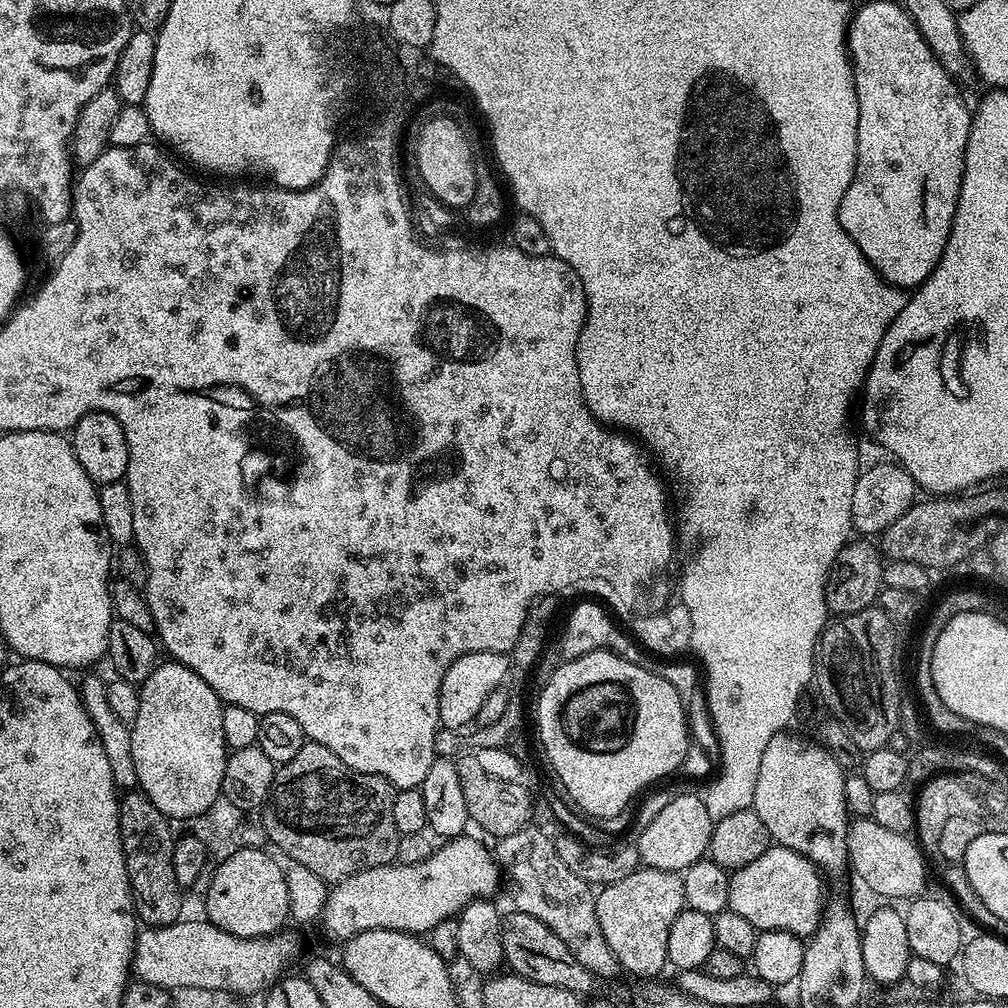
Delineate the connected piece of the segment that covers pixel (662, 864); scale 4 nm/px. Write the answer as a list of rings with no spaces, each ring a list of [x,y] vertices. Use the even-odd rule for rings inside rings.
[[[684,792],[668,800],[652,816],[652,821],[640,832],[640,841],[634,847],[640,852],[640,862],[645,868],[670,870],[683,874],[694,862],[708,856],[708,843],[712,837],[714,821],[706,812],[706,806],[699,795]]]

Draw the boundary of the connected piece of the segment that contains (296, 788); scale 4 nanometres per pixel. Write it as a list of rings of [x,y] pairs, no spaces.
[[[306,742],[290,762],[279,765],[272,783],[272,793],[263,805],[264,828],[268,836],[284,852],[289,852],[297,865],[318,870],[320,875],[339,882],[361,868],[390,864],[396,860],[401,835],[394,826],[394,789],[388,781],[374,774],[362,774],[326,746]]]

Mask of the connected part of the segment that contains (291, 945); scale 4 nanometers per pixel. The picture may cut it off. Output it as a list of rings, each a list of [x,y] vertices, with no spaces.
[[[181,918],[175,924],[163,925],[160,928],[145,927],[137,935],[136,945],[132,951],[131,971],[135,979],[169,990],[182,987],[206,987],[248,996],[263,993],[271,988],[291,969],[288,967],[295,962],[296,955],[300,952],[299,942],[288,933],[288,930],[274,932],[271,936],[255,936],[247,940],[214,926],[207,918],[199,919]]]

